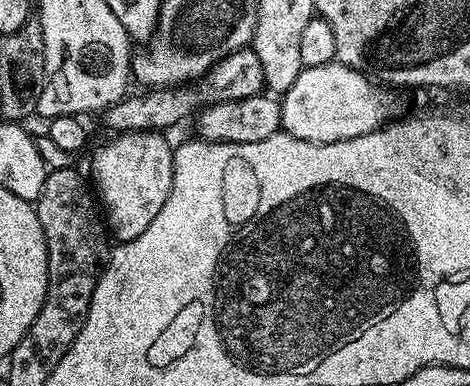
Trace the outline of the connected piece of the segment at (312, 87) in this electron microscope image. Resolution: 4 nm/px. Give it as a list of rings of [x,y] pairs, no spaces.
[[[331,61],[322,67],[304,67],[280,101],[281,130],[310,143],[338,143],[373,133],[405,112],[395,88],[385,87],[365,73]]]

